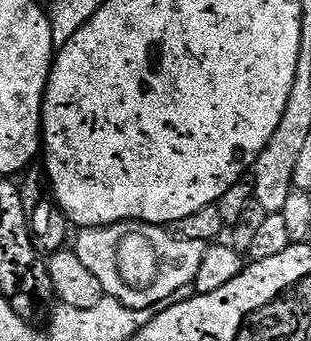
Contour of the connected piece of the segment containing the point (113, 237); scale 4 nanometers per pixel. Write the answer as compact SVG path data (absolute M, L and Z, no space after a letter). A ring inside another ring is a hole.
M141 225L139 228L84 228L79 231L74 245L76 259L94 276L97 287L107 297L121 302L131 310L147 310L167 303L174 296L174 292L191 287L196 279L196 272L204 259L206 249L203 242L190 242L177 238L163 226Z

